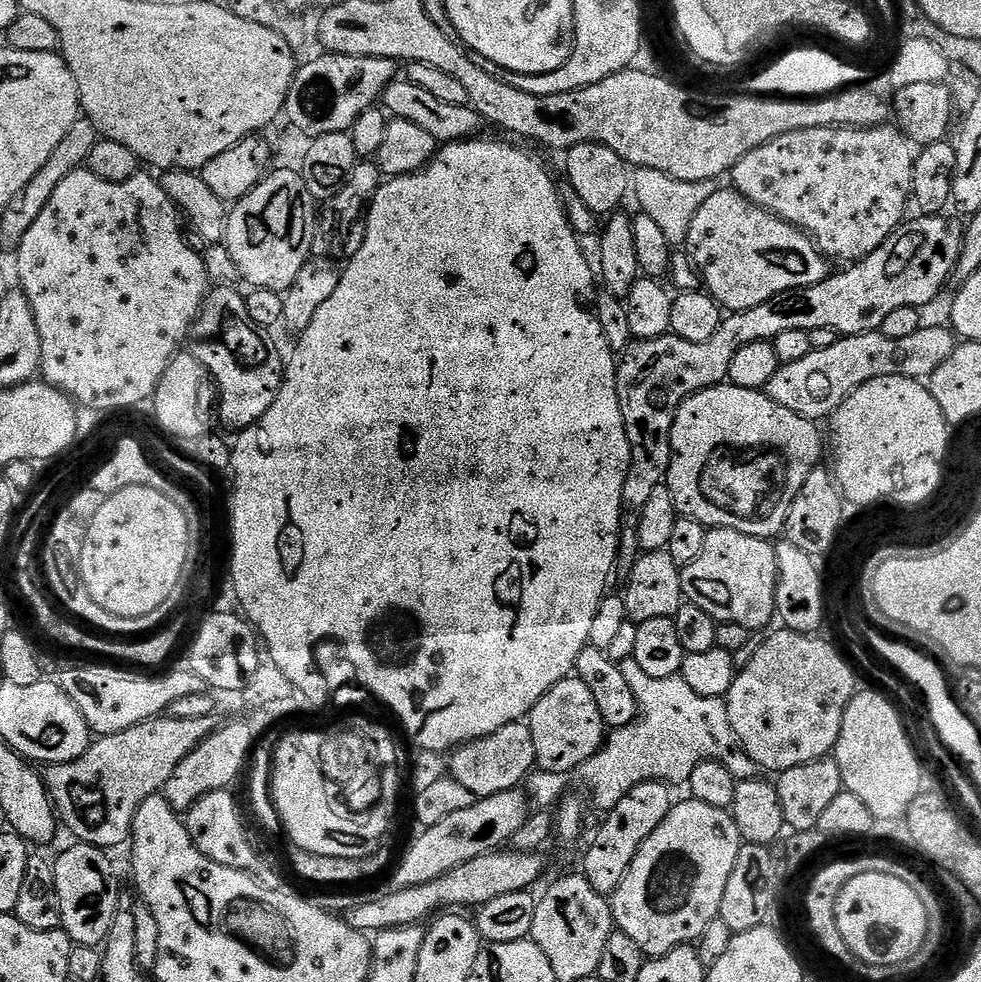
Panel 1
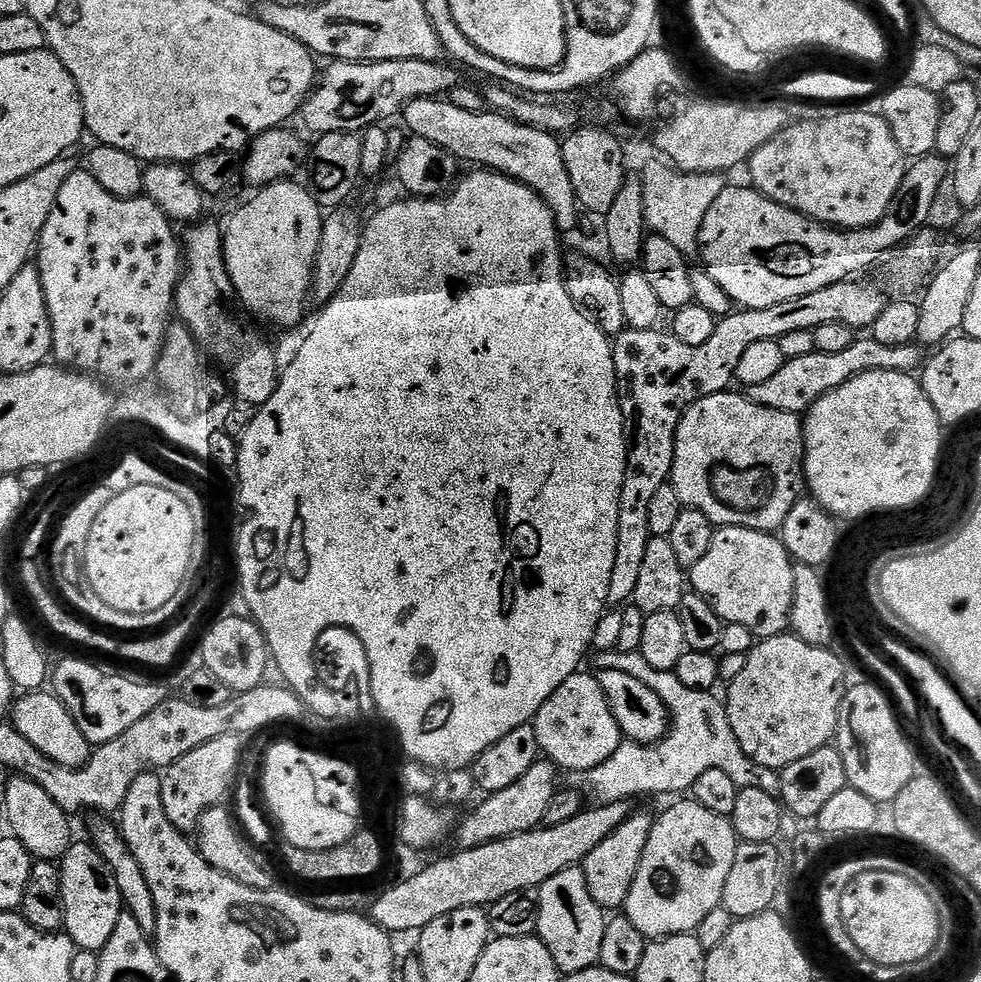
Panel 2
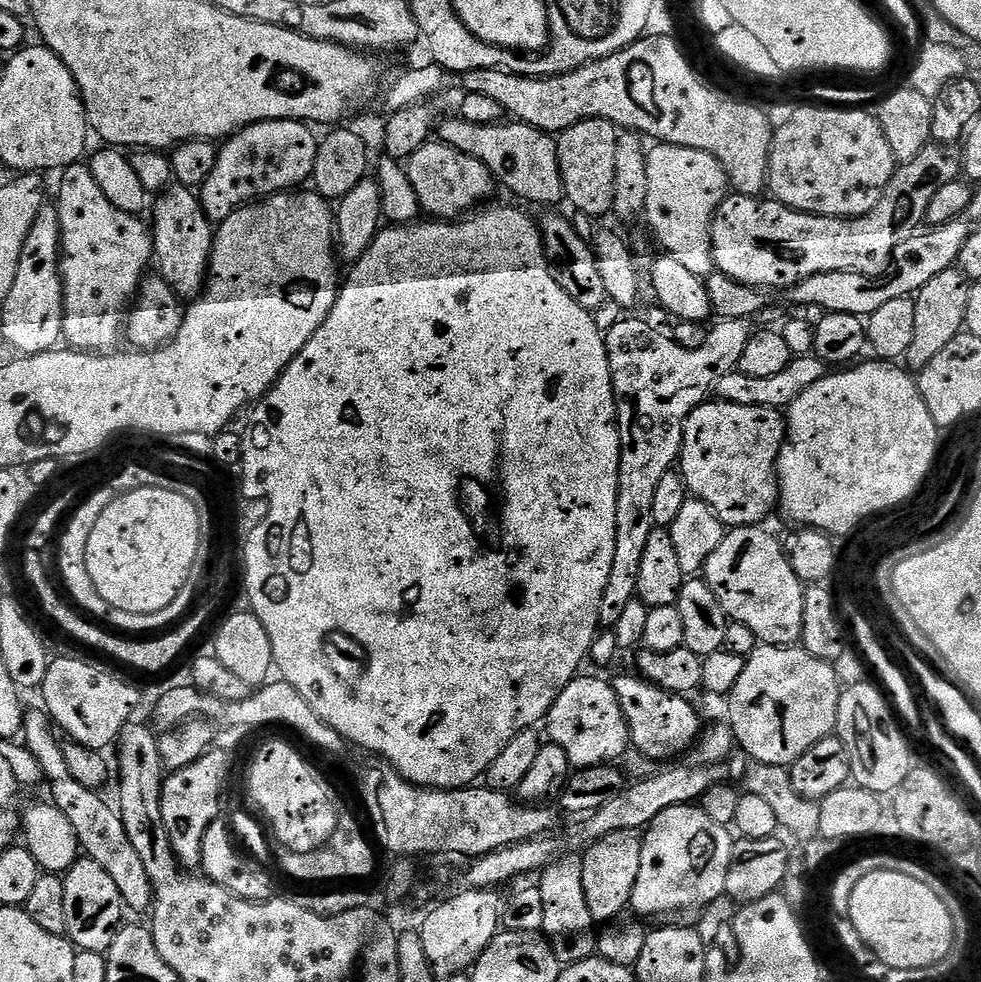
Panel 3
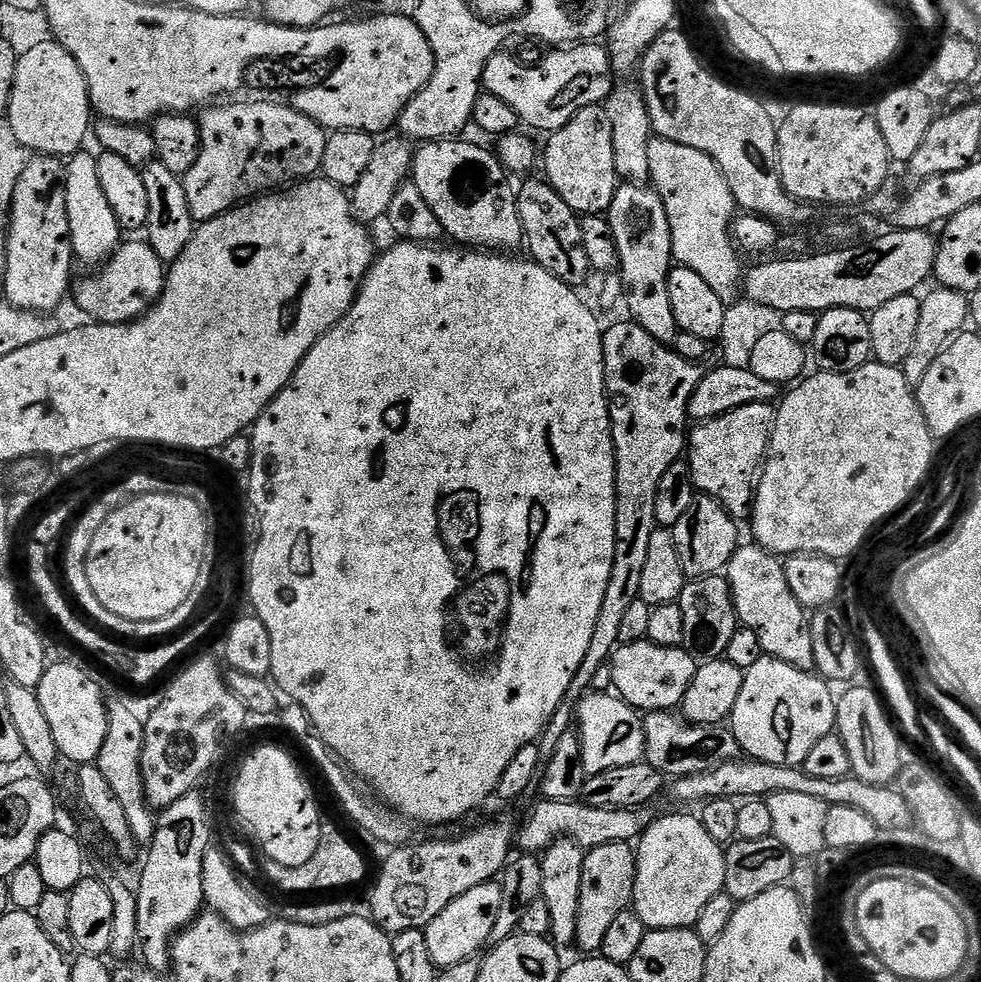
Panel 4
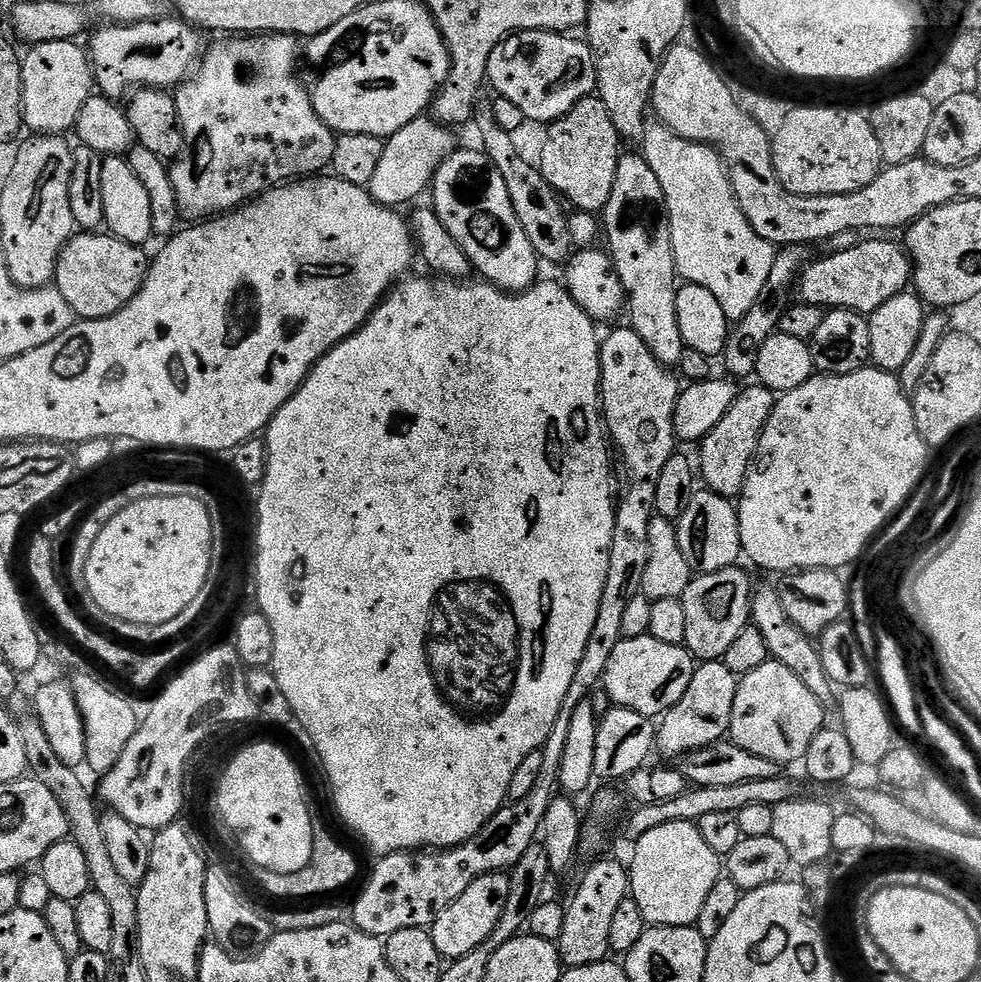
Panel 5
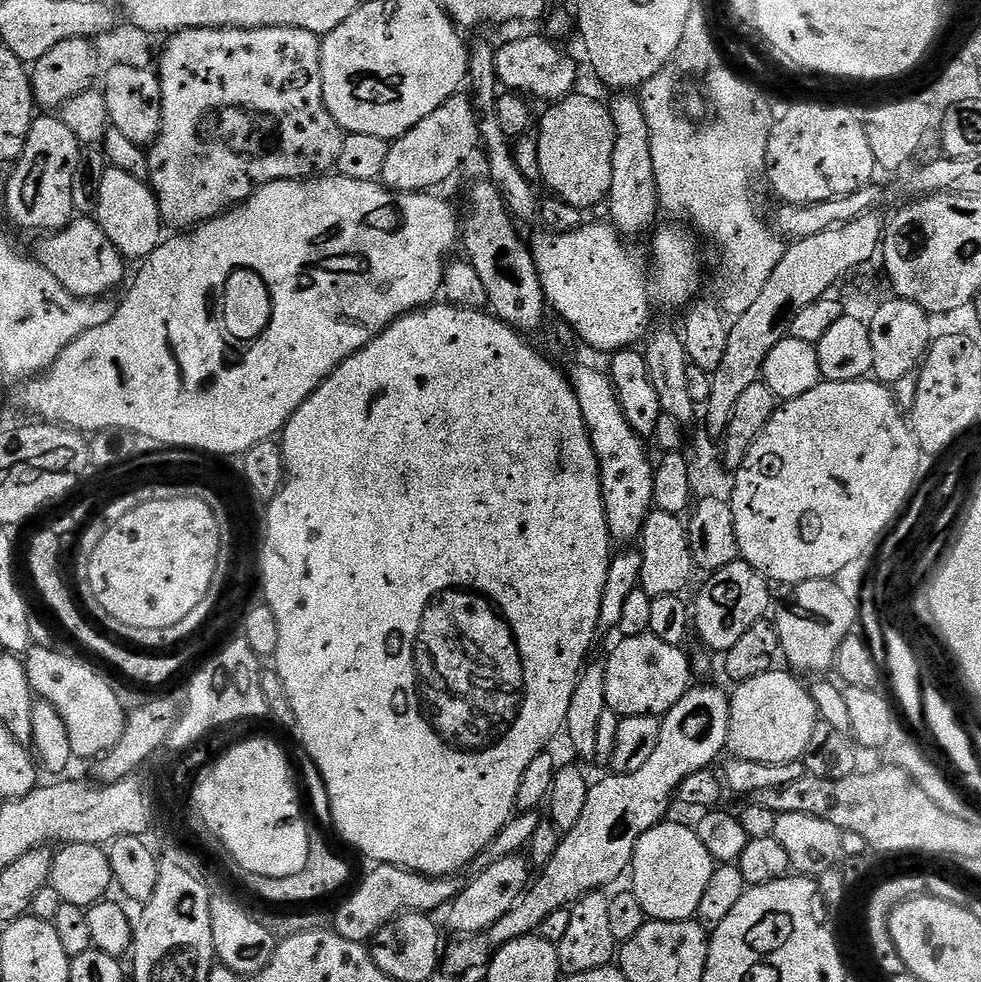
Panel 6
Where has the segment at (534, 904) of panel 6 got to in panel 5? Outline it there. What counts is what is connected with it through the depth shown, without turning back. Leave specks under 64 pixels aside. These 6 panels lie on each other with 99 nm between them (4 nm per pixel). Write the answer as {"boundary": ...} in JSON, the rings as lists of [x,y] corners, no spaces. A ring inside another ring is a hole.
{"boundary":[[[706,660],[697,663],[694,678],[686,686],[686,694],[670,711],[665,712],[658,724],[655,751],[664,756],[679,758],[687,752],[697,752],[729,735],[734,714],[734,698],[738,694],[740,680],[723,660]]]}

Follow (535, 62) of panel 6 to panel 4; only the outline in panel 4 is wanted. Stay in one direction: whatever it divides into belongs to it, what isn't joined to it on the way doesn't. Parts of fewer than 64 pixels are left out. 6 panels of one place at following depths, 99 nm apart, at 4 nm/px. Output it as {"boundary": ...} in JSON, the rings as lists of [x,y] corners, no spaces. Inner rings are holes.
{"boundary":[[[603,43],[560,46],[549,52],[552,53],[542,57],[533,68],[515,60],[508,50],[495,52],[490,62],[486,62],[482,81],[483,91],[502,98],[502,102],[514,110],[521,125],[529,124],[543,134],[557,132],[578,110],[586,110],[586,106],[603,105],[614,87],[612,58]]]}

